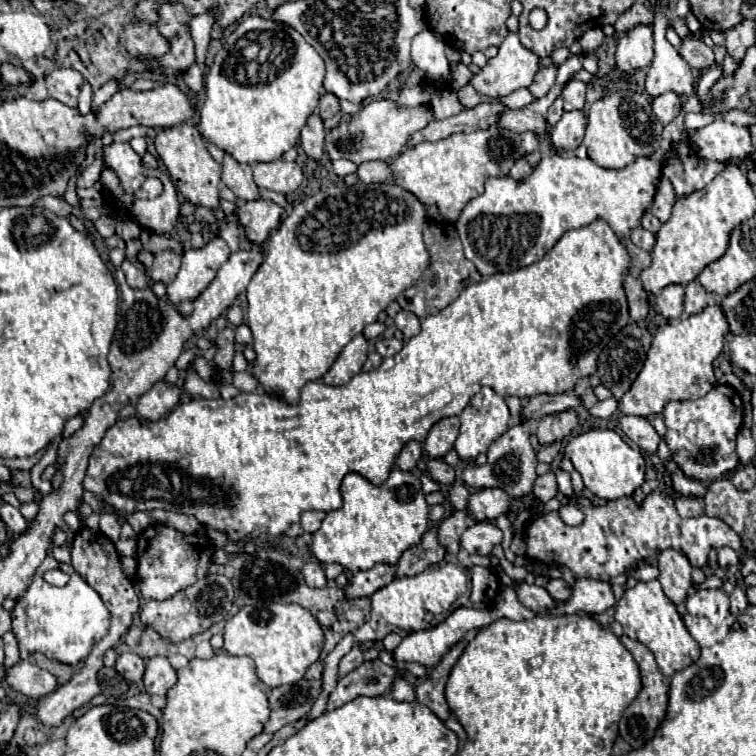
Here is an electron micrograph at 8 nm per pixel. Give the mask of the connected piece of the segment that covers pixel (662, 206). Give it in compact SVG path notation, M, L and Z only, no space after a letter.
M660 176L656 194L654 194L654 200L652 200L652 206L650 206L650 212L652 212L660 222L666 222L666 220L670 218L670 214L672 214L674 200L676 200L676 192L674 192L672 184L668 182L668 178Z

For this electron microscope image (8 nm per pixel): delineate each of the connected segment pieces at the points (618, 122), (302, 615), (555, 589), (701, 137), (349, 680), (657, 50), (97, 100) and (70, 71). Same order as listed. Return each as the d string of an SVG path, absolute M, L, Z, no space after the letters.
M616 90L606 96L602 96L598 102L594 102L588 110L588 126L586 126L586 136L584 136L584 146L588 148L588 156L602 168L624 168L636 162L636 158L650 158L660 150L662 142L662 124L652 112L650 98L644 94L638 94L634 90Z
M265 602L264 606L244 606L224 628L224 650L234 656L250 656L256 662L258 678L270 686L294 684L314 664L324 646L324 632L318 620L298 604Z
M550 580L550 582L546 584L546 590L548 590L548 594L550 594L554 600L558 600L558 602L566 602L566 600L572 596L572 588L570 588L570 584L564 582L564 580Z
M716 118L712 124L694 130L690 134L692 144L700 150L698 154L706 160L742 160L752 154L752 134L748 126L736 126Z
M382 660L364 662L354 672L338 680L336 690L328 696L328 712L344 706L358 696L384 696L390 692L390 684L396 676L394 666L386 666Z
M660 2L654 8L654 14L654 60L648 68L646 92L654 98L664 92L688 96L694 92L694 74L690 66L682 60L682 56L676 52L676 48L666 40L668 18L664 16L666 10L662 10Z
M114 78L108 80L102 88L98 88L98 90L94 92L94 100L92 100L92 114L98 114L100 106L102 106L104 102L108 102L118 90L120 90L120 88L118 88L118 82L116 82Z
M56 68L46 74L48 98L56 98L58 102L72 108L78 106L78 94L82 84L84 84L84 78L74 68Z

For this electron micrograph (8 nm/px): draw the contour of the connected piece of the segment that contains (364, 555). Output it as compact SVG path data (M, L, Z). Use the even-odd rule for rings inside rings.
M394 468L382 486L372 486L360 474L348 474L342 480L344 506L330 510L316 534L310 550L322 564L340 564L352 574L370 570L378 562L398 562L404 550L418 544L428 528L428 506L422 494L420 478L412 472Z

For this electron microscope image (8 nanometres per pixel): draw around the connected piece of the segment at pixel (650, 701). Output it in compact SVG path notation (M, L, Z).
M622 636L620 638L622 644L632 652L636 664L640 666L640 674L642 674L642 690L640 694L636 696L636 700L624 710L622 714L622 720L620 720L620 736L634 748L642 748L648 740L654 738L656 730L660 728L662 720L666 718L666 710L668 710L668 692L670 692L670 680L660 672L656 660L654 660L654 654L640 642L636 640L630 640L628 636Z

